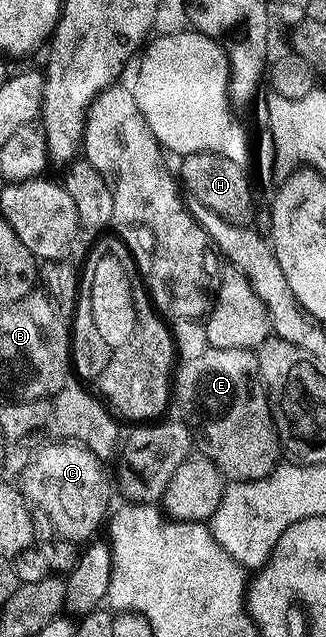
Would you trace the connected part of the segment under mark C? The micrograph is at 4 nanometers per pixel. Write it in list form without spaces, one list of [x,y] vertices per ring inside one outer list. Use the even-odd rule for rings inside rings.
[[[52,441],[41,446],[33,454],[18,479],[18,486],[24,493],[24,498],[35,510],[46,513],[51,530],[61,539],[68,539],[71,543],[84,545],[93,538],[96,530],[103,528],[108,507],[108,483],[110,487],[110,475],[104,472],[101,456],[95,455],[89,447],[75,441]]]

